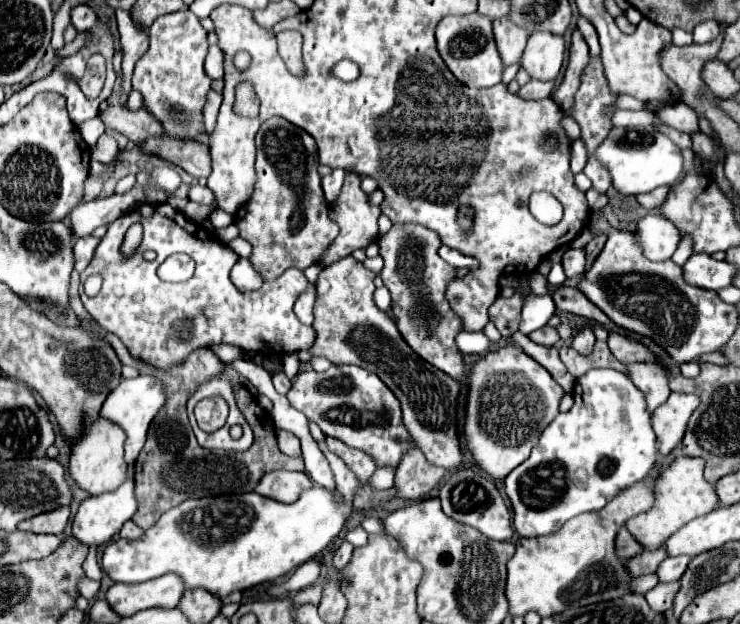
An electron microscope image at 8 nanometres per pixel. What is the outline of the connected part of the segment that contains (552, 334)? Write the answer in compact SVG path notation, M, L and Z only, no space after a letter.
M544 327L544 329L536 329L536 331L532 331L530 335L528 335L534 343L538 343L538 345L544 345L544 347L552 347L552 345L558 345L558 341L560 341L560 337L558 337L558 331L554 329L554 327Z

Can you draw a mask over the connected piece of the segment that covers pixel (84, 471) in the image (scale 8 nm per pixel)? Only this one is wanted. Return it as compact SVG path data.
M96 417L90 421L90 425L86 425L86 433L72 445L70 455L70 477L80 489L84 489L88 495L98 495L118 489L118 485L124 483L124 477L128 477L124 461L124 439L124 431L102 417Z

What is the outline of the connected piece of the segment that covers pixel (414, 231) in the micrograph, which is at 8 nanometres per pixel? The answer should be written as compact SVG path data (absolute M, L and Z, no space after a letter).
M394 225L386 235L380 237L378 245L384 259L380 277L392 295L392 313L404 341L408 341L408 345L424 361L438 367L452 379L462 377L464 361L454 343L456 333L462 331L462 323L448 307L448 301L444 301L446 285L454 281L456 275L454 267L450 267L438 255L438 247L442 245L440 237L422 225Z

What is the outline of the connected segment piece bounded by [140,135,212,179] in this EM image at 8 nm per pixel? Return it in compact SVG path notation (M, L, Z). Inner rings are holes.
M150 137L142 143L142 153L156 155L164 161L170 161L182 167L196 179L206 179L212 171L210 167L210 149L200 141L190 139L174 139L174 137Z

